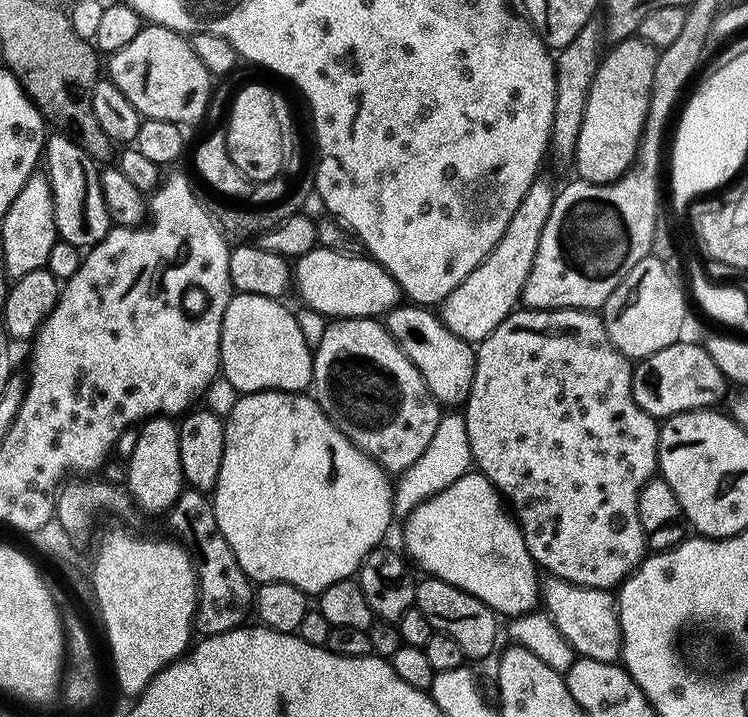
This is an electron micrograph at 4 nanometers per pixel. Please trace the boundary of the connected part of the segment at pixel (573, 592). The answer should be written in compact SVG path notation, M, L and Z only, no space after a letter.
M548 578L542 584L542 608L554 626L558 626L562 638L570 642L577 657L594 658L598 662L616 662L621 659L620 609L617 597L609 589L587 588Z

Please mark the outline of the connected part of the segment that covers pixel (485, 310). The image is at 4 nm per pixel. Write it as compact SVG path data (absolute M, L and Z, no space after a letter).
M544 178L536 179L526 190L526 198L518 202L518 210L514 210L514 218L510 218L510 226L502 234L498 246L486 254L486 258L439 305L438 315L445 326L458 338L469 342L479 342L491 334L511 312L517 311L521 303L520 295L526 286L526 278L530 268L534 266L534 254L538 254L538 238L542 238L542 228L546 226L546 218L550 218L550 206L554 206L557 189Z

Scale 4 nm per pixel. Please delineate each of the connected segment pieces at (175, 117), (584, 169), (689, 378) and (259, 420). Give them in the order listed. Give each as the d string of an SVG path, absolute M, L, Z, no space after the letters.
M148 24L126 46L107 57L106 76L140 112L141 117L165 119L181 126L196 124L208 108L213 77L208 75L202 58L194 54L187 35Z
M629 38L623 40L621 44L615 45L611 51L612 53L610 53L609 56L607 53L607 55L599 61L599 68L596 72L596 77L593 80L593 85L590 86L589 101L586 102L585 117L582 118L581 133L578 134L577 148L574 159L574 168L577 168L577 170L580 171L577 172L579 179L589 180L595 184L609 184L611 180L616 180L620 176L624 175L624 173L632 167L635 161L636 151L640 149L640 136L644 132L644 123L648 117L648 103L652 97L652 83L654 82L654 70L656 69L656 57L658 55L657 49L641 38Z
M687 338L665 346L649 357L635 361L632 370L632 393L634 402L646 410L657 422L663 422L669 416L693 412L699 408L715 409L716 404L730 389L730 382L714 366L714 358L710 358L703 343L691 344Z
M250 392L239 397L236 405L230 410L224 420L226 446L222 454L222 470L218 470L218 482L211 493L212 509L216 512L218 526L230 542L234 550L234 558L242 566L242 570L249 580L260 584L270 582L286 582L298 586L298 590L309 594L321 594L336 582L342 582L355 577L360 571L360 565L371 552L377 551L380 539L388 532L388 527L394 521L392 499L394 484L389 473L385 472L376 461L370 459L358 446L351 444L326 415L323 407L308 397L308 394L299 392Z

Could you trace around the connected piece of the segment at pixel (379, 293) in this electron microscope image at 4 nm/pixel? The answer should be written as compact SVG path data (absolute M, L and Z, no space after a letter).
M319 246L295 261L294 288L297 293L300 291L307 307L325 318L338 320L380 318L402 300L396 279L376 260L364 254L335 252Z

